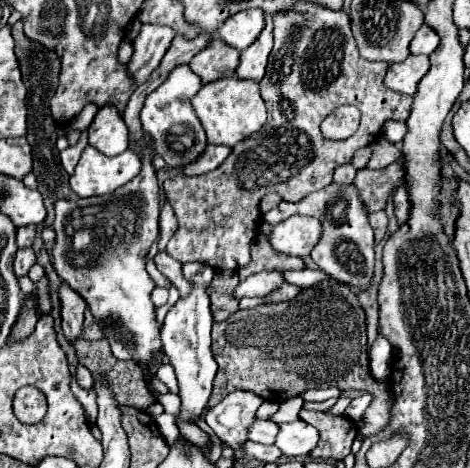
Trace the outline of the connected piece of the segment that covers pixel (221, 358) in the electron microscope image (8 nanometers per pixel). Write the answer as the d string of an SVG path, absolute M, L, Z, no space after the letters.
M332 277L324 285L302 289L292 301L236 311L212 327L212 353L218 363L218 373L208 405L214 407L236 389L282 403L312 387L338 383L340 391L360 389L372 393L374 399L363 416L364 433L358 437L376 435L388 425L392 393L388 385L376 383L368 373L366 339L364 307L350 287Z

